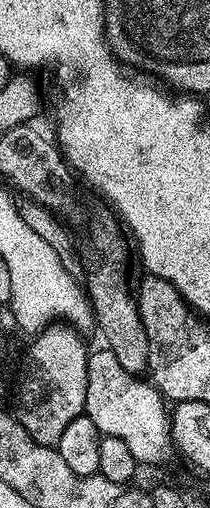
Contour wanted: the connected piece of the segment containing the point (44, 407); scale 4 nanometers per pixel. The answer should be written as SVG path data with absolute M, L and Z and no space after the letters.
M64 322L47 325L35 335L24 360L16 415L32 438L42 445L57 445L68 423L85 411L90 352L81 336L76 328Z

